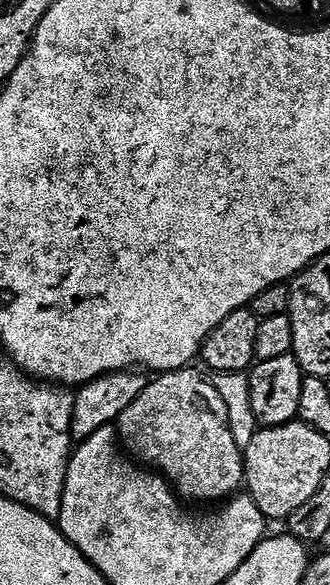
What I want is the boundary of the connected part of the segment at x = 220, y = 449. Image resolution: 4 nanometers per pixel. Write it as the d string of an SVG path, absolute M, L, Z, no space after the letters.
M193 370L158 374L123 409L115 430L124 450L134 460L142 459L137 461L160 472L182 500L228 501L242 490L245 481L243 448L232 437L227 407L215 385L208 378L201 379L200 373Z

